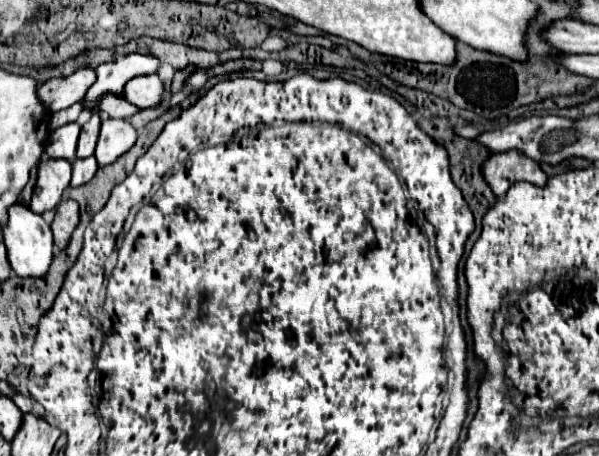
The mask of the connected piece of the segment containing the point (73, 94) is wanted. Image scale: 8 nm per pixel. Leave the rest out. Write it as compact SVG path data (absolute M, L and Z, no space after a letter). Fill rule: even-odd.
M82 68L66 78L52 78L38 86L38 96L44 100L44 106L50 114L70 108L72 104L80 102L88 88L94 84L96 74L92 68Z

